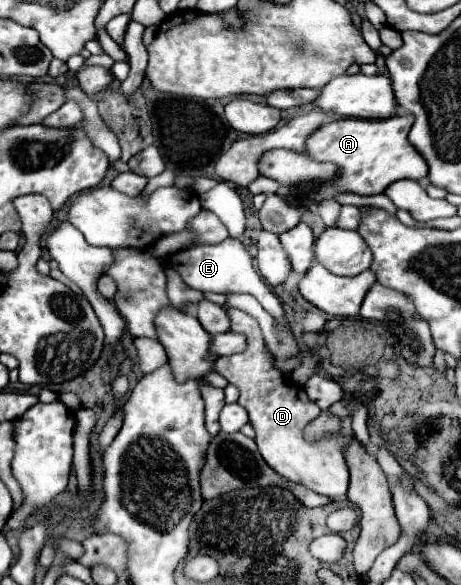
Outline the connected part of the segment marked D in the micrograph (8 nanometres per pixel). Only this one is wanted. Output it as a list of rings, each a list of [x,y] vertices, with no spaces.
[[[229,309],[229,317],[231,317],[231,331],[243,333],[247,337],[247,351],[241,355],[219,357],[215,363],[215,371],[221,373],[231,385],[235,385],[241,391],[237,403],[245,407],[249,413],[249,423],[255,429],[255,443],[259,447],[261,457],[273,471],[277,471],[281,477],[293,483],[305,485],[307,489],[319,495],[327,495],[331,499],[345,497],[349,485],[345,447],[353,441],[353,429],[351,429],[353,407],[349,405],[349,397],[329,407],[329,411],[337,413],[343,421],[341,433],[321,445],[309,445],[303,439],[303,427],[311,419],[315,419],[321,413],[321,409],[317,407],[317,403],[313,403],[307,397],[303,387],[287,383],[285,377],[273,367],[273,359],[265,347],[257,321],[239,309]]]

